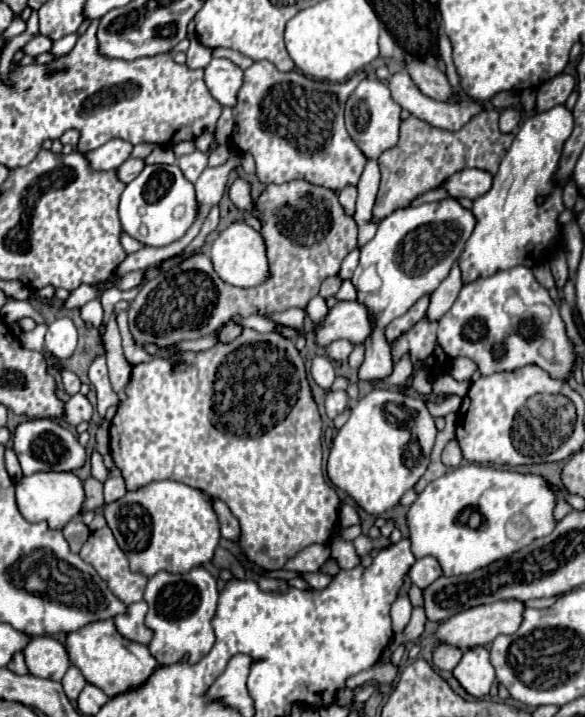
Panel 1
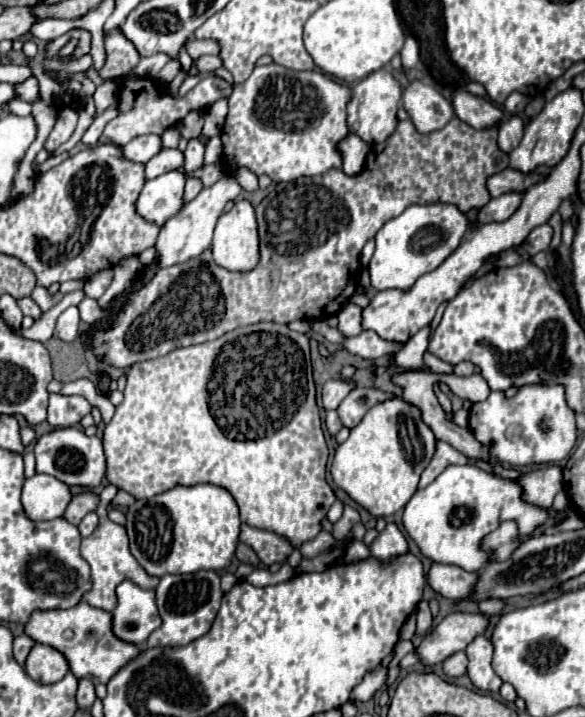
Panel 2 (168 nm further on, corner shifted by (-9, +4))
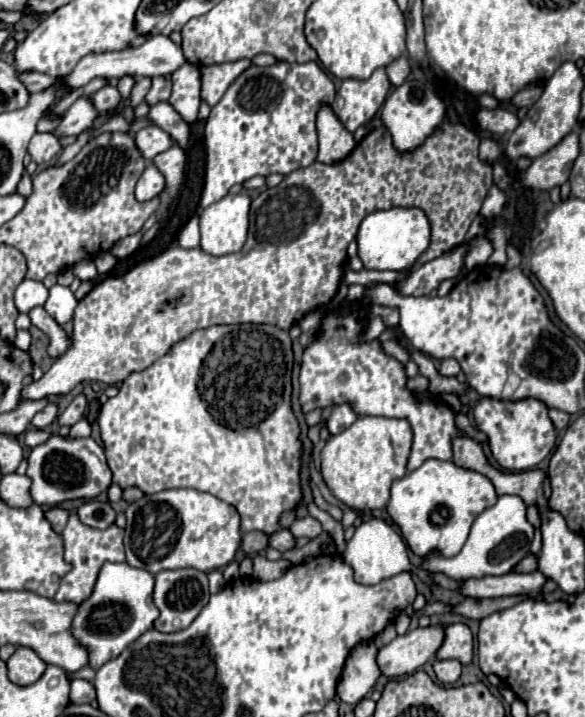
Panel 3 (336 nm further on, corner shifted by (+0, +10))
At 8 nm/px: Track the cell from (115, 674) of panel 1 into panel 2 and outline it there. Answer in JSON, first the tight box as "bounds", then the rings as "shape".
{"bounds":[25,602,141,684],"shape":[[[79,602],[69,610],[49,610],[49,612],[33,612],[29,622],[25,624],[25,634],[35,642],[49,644],[65,654],[71,674],[75,678],[89,678],[93,684],[105,684],[129,658],[137,658],[141,654],[139,646],[131,642],[121,642],[113,634],[113,614],[107,610],[97,610],[87,602]]]}

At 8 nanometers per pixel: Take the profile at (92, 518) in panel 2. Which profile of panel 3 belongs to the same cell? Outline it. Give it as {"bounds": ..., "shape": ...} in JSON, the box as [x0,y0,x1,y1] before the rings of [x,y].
{"bounds":[78,500,116,530],"shape":[[[90,500],[82,504],[78,508],[78,516],[86,526],[100,528],[100,530],[112,526],[116,520],[116,512],[112,510],[112,506],[108,502],[98,502],[98,500]]]}

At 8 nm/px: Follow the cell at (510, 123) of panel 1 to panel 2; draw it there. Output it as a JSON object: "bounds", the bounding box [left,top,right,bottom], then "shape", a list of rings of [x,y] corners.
{"bounds":[499,116,523,152],"shape":[[[509,116],[499,128],[499,148],[503,152],[511,152],[523,138],[523,120],[519,116]]]}

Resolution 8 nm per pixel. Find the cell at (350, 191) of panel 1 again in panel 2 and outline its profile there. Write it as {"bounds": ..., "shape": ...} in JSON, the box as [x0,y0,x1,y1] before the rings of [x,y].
{"bounds":[339,134,369,176],"shape":[[[349,134],[339,144],[339,150],[343,154],[343,172],[349,176],[357,176],[365,166],[369,146],[361,138],[357,138],[355,134]]]}

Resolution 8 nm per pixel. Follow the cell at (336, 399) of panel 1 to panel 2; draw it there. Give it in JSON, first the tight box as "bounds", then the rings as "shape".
{"bounds":[337,388,393,428],"shape":[[[355,388],[351,390],[345,400],[339,404],[337,408],[337,414],[341,418],[341,422],[347,426],[347,428],[353,428],[355,424],[361,422],[363,414],[375,406],[377,402],[381,400],[387,400],[391,398],[393,394],[385,394],[381,390],[375,390],[375,388]]]}

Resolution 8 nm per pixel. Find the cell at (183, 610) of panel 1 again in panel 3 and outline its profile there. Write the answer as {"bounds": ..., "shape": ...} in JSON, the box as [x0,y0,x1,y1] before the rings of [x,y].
{"bounds":[154,568,210,632],"shape":[[[182,568],[182,570],[164,570],[154,576],[154,602],[160,610],[160,618],[154,622],[154,628],[160,632],[178,632],[192,624],[192,620],[200,614],[200,610],[208,604],[210,592],[208,592],[208,578],[204,572],[194,568]]]}

